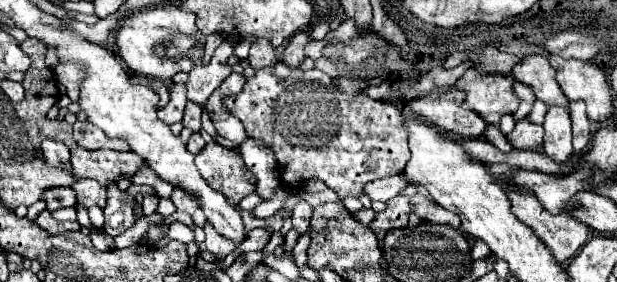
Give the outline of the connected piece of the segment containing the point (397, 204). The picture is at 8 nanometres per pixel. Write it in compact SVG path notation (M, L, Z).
M396 196L394 200L386 202L386 210L378 212L376 218L368 224L370 230L376 234L378 240L384 240L386 232L396 228L406 228L410 216L410 204L406 196Z

